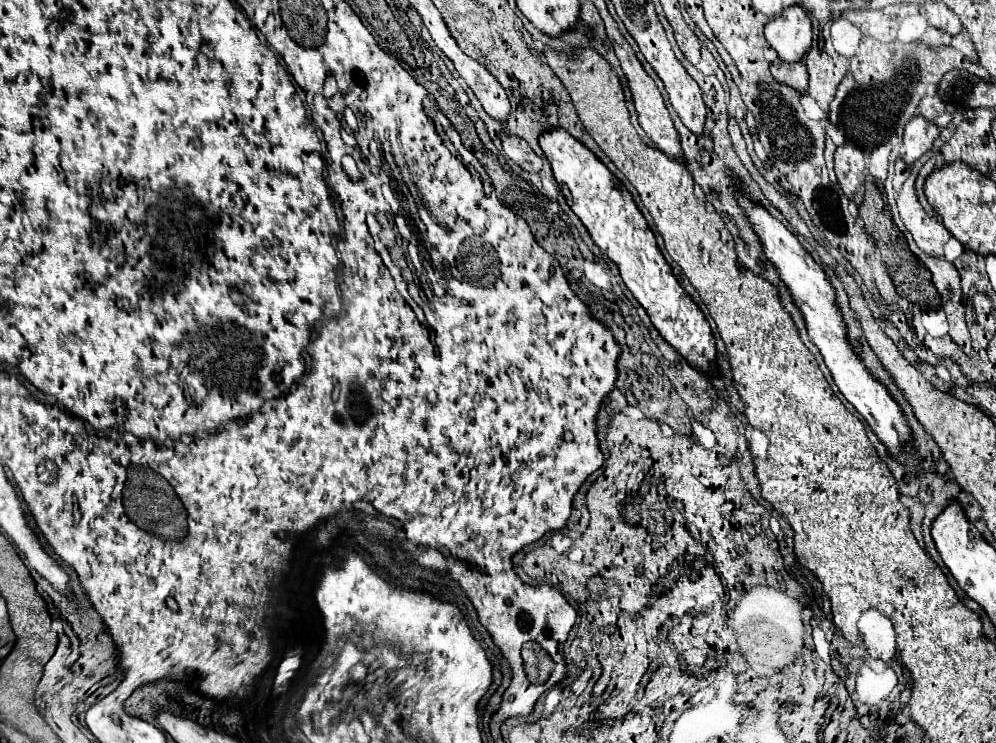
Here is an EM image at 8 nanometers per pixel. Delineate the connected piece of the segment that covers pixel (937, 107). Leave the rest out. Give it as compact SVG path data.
M926 96L920 104L918 104L918 112L920 116L924 116L926 120L938 124L938 128L948 126L948 122L952 120L950 112L946 110L946 106L938 100L938 96Z

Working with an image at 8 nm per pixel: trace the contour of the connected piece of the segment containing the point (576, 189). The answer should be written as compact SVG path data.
M564 128L542 132L538 144L552 166L556 182L566 194L568 206L582 220L600 252L618 266L626 288L644 306L662 338L670 346L674 346L696 370L704 372L708 368L714 368L712 362L716 358L716 346L710 324L674 278L670 264L658 250L656 238L650 232L642 212L636 208L626 186L616 176L612 176L612 172Z

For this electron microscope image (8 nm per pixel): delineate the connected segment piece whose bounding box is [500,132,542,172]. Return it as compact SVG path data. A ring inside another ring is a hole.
M502 134L500 136L502 140L502 150L504 154L514 160L522 170L526 172L540 172L542 168L542 160L534 154L534 150L528 146L528 142L520 136L514 136L514 134Z

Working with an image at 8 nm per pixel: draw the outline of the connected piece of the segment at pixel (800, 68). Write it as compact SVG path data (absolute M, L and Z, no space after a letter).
M776 58L770 66L770 72L780 84L788 84L790 88L798 90L800 94L804 94L808 90L808 72L802 62L800 64L784 64L780 58Z

